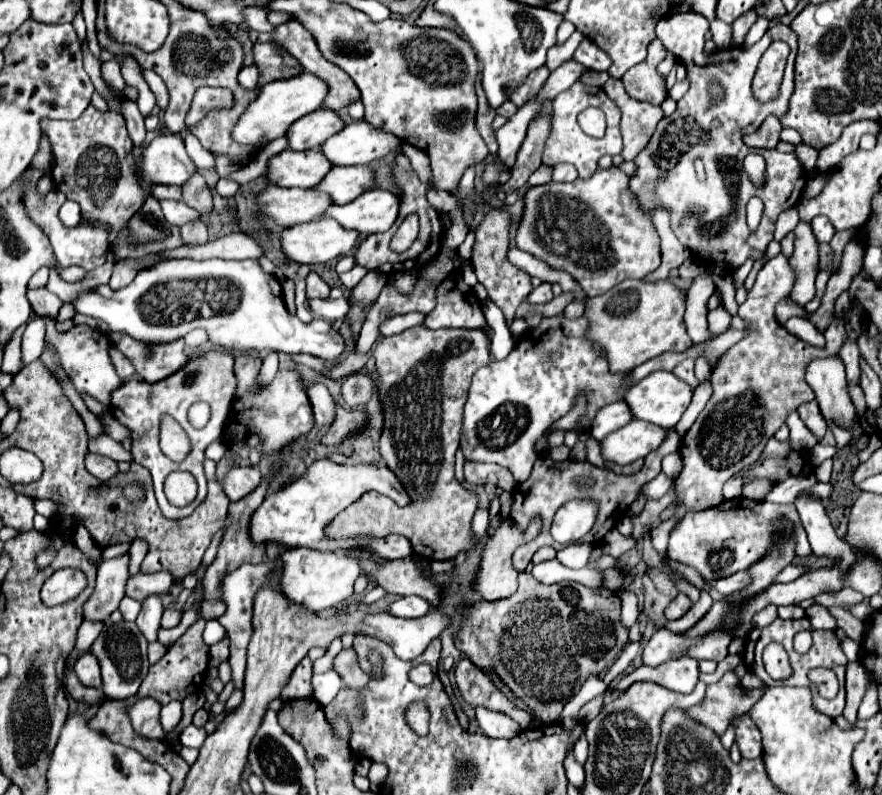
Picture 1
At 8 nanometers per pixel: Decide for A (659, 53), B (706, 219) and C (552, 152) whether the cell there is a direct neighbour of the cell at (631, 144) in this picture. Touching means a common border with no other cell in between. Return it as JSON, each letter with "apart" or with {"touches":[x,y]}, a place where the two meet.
{"A":{"touches":[636,98]},"B":{"touches":[649,140]},"C":{"touches":[620,120]}}

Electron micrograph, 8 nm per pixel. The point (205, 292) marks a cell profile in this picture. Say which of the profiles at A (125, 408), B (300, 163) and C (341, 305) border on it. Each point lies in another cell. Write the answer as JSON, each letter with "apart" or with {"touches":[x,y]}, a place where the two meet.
{"A":{"touches":[221,349]},"B":"apart","C":{"touches":[323,319]}}

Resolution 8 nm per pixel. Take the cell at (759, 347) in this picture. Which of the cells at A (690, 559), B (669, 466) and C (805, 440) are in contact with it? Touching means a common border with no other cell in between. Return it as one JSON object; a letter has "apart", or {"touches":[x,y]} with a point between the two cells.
{"A":{"touches":[701,510]},"B":{"touches":[681,465]},"C":{"touches":[787,414]}}

